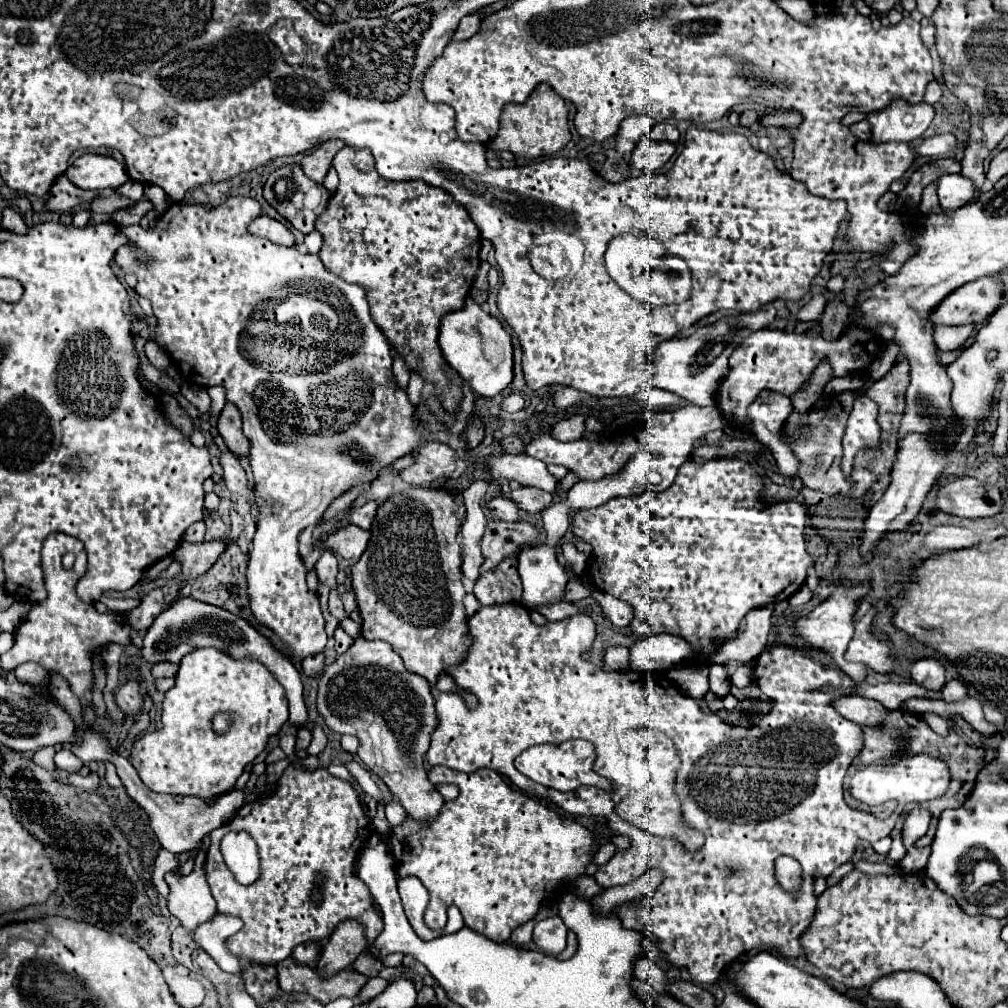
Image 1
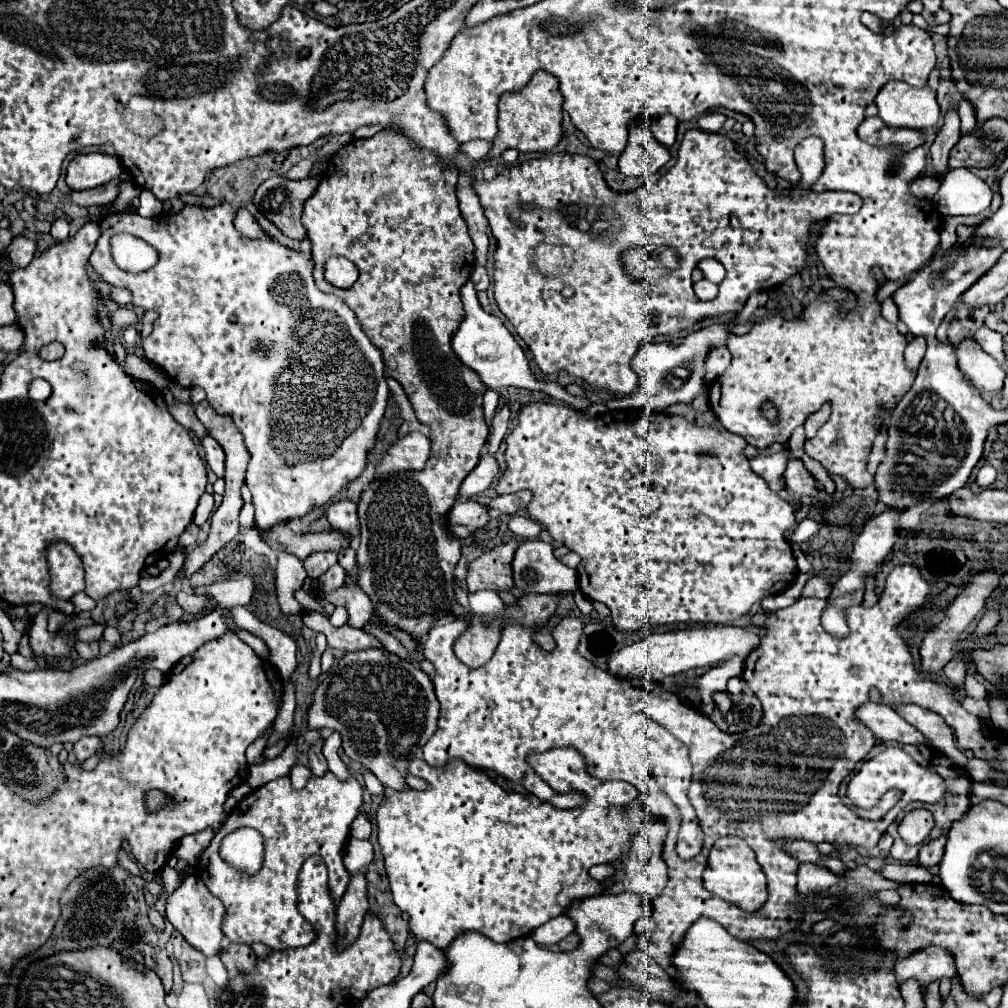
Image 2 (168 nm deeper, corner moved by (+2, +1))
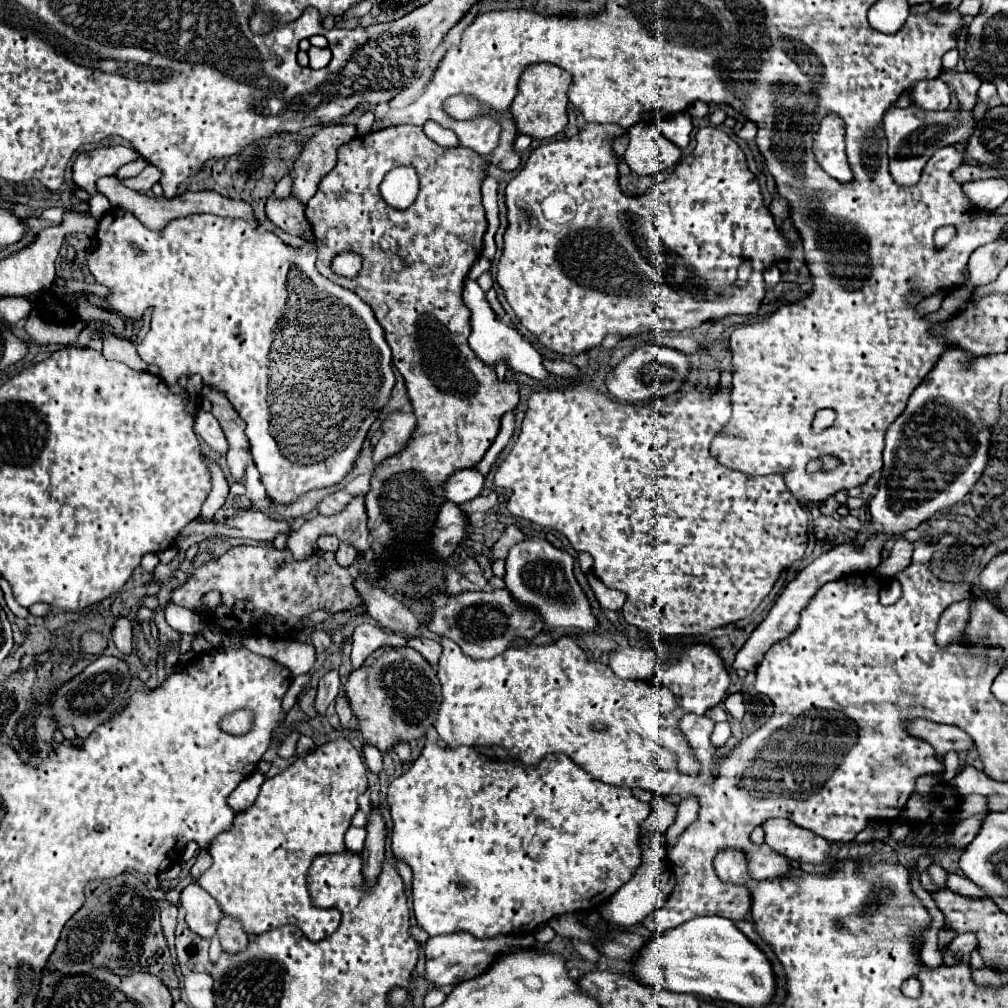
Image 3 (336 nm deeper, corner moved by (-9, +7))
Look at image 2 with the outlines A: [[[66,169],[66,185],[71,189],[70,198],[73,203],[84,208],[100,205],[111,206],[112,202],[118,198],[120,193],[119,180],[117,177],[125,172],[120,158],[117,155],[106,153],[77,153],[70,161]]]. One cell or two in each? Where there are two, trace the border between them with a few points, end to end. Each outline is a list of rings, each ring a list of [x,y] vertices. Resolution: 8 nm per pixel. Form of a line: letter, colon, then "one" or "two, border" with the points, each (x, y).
A: two, border (116, 179), (112, 178), (97, 186), (71, 191)

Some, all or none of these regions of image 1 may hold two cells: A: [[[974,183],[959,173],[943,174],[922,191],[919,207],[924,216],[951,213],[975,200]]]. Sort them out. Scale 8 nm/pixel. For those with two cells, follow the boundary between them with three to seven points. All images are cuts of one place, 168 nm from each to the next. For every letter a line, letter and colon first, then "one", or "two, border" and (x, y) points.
A: two, border (935, 182), (938, 203), (944, 211)

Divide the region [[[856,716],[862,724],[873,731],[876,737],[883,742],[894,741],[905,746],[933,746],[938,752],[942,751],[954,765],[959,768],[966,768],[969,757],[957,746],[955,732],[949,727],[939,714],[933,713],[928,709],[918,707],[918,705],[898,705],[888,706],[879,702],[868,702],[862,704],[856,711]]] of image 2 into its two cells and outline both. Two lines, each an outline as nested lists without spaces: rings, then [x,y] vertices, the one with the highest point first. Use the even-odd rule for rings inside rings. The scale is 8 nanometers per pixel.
[[[879,702],[862,704],[856,711],[862,724],[883,742],[894,741],[905,746],[931,746],[930,740],[916,727],[905,721],[893,708]]]
[[[898,705],[893,706],[897,713],[908,721],[927,736],[930,740],[931,746],[937,749],[938,752],[942,751],[949,759],[952,759],[954,765],[959,768],[966,768],[969,757],[964,751],[960,750],[957,746],[955,732],[949,727],[939,714],[933,713],[928,709],[918,707],[918,705]]]

